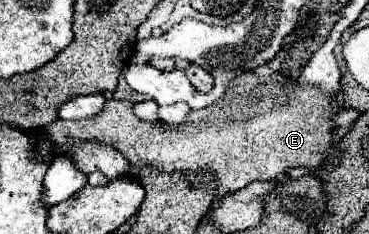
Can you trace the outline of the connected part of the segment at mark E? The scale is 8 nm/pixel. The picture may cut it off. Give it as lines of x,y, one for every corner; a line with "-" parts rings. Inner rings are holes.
252,73
238,75
230,81
226,93
210,107
188,111
182,125
168,125
160,119
138,119
132,111
136,103
138,101
130,99
110,99
98,119
58,119
50,123
44,127
48,139
38,141
36,145
38,153
44,159
48,159
52,151
64,155
68,149
66,137
74,137
76,141
98,139
118,149
132,163
134,173
146,163
168,173
180,169
190,169
194,173
210,171
216,175
216,195
224,197
228,191
242,189
250,181
272,181
282,177
284,171
292,167
320,169
342,139
340,133
332,131
336,107
328,97
322,97
316,87
304,85
282,73
264,77

